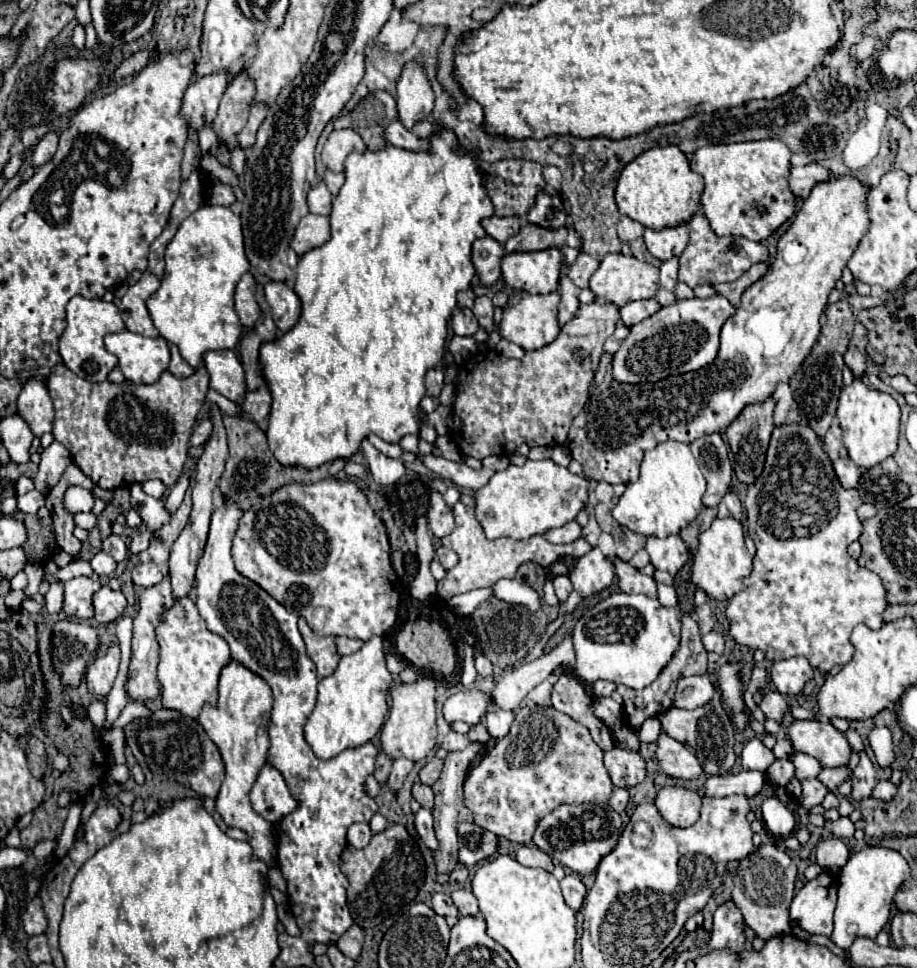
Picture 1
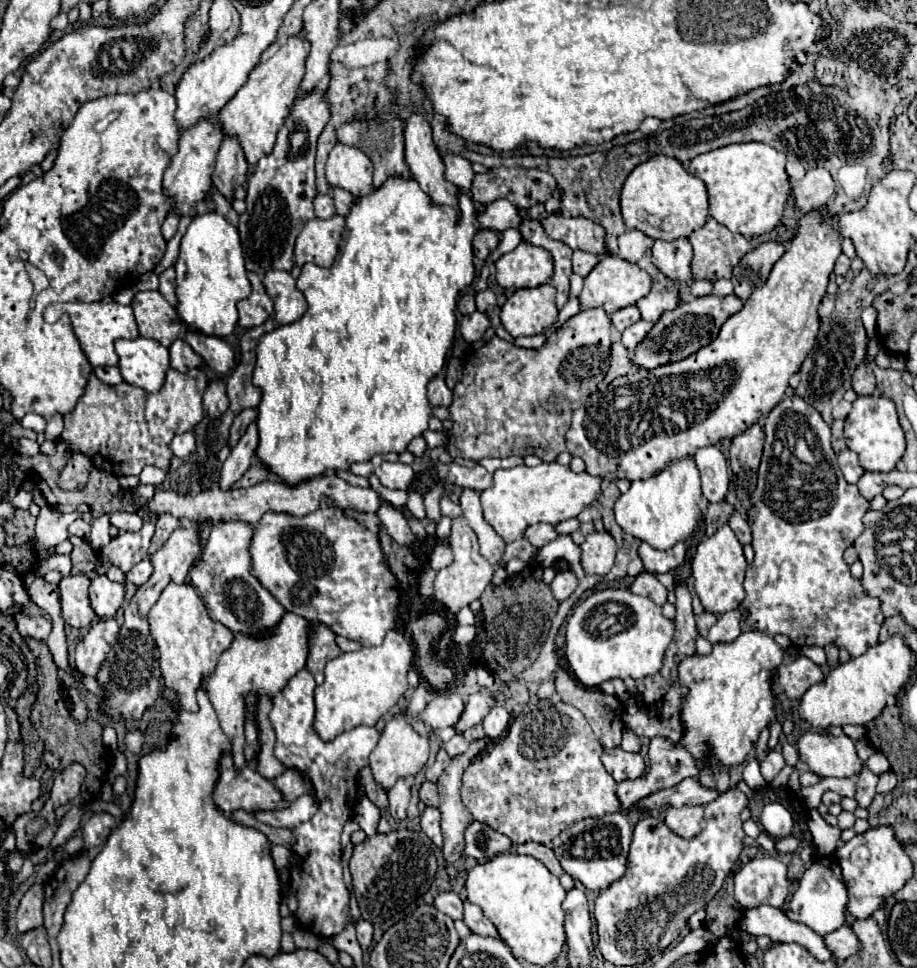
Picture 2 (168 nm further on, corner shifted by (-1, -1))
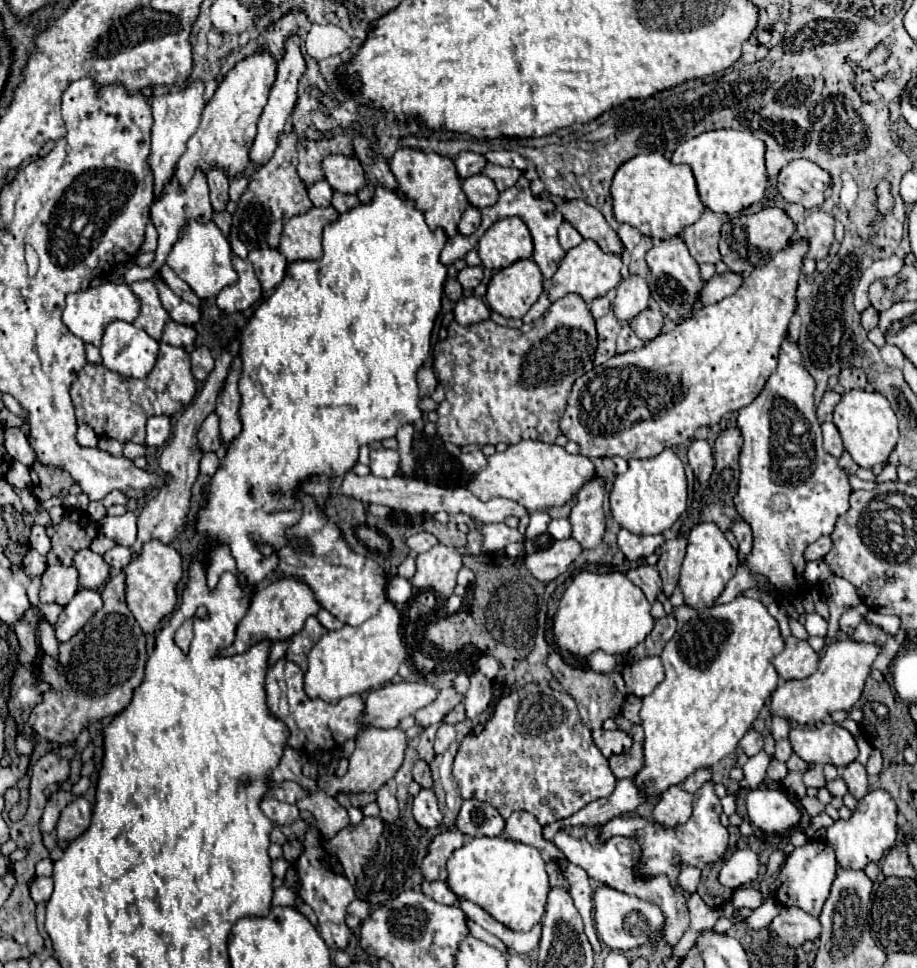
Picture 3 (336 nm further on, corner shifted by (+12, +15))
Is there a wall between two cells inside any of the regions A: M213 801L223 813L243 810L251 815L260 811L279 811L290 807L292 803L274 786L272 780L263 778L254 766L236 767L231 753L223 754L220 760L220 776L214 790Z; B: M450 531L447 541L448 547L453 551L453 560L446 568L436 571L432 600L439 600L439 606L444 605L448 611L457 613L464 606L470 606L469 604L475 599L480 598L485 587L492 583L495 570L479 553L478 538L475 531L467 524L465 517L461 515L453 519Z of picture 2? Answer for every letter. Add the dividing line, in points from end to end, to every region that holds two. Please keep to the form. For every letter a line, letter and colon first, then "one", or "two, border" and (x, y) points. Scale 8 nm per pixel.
A: one
B: one

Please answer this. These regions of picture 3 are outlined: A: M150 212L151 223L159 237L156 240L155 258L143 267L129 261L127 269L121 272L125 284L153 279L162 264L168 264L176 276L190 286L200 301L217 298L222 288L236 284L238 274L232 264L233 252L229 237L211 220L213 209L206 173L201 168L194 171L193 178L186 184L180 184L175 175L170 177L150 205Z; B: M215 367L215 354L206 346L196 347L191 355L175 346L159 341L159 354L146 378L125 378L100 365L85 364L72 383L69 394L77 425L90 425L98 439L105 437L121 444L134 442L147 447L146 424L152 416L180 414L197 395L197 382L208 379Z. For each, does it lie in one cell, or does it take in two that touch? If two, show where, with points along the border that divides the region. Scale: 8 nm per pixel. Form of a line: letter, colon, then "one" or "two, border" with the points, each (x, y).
A: two, border (210, 220), (200, 222), (189, 218), (181, 227), (177, 239), (165, 257), (165, 263)
B: two, border (191, 355), (190, 371), (197, 381)

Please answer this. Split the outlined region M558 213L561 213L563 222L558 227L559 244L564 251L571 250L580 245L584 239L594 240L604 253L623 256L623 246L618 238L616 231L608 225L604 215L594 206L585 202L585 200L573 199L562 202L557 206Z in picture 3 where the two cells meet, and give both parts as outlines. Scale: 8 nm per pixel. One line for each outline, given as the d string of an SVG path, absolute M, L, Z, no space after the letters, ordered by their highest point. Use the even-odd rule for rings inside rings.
M573 199L557 206L563 221L568 222L584 239L594 240L604 253L623 256L623 246L604 215L585 200Z
M563 221L560 227L558 227L559 234L559 244L564 251L571 250L571 248L576 248L580 245L584 238L577 232L577 230L568 224L568 222Z

